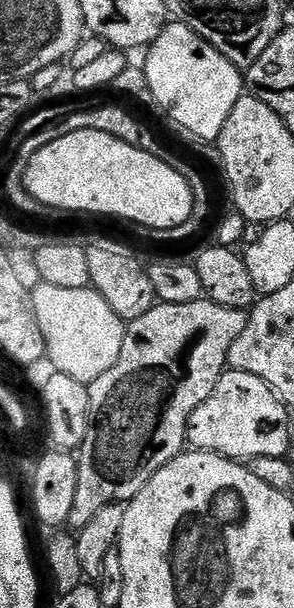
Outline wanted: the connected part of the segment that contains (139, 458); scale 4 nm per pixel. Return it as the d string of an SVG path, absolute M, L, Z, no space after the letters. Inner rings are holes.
M202 296L191 304L157 302L147 312L143 312L143 316L139 316L139 320L131 320L126 325L123 348L119 348L119 360L115 360L115 364L111 364L111 368L107 368L107 372L103 372L103 376L99 376L99 380L88 383L90 396L89 427L87 428L85 442L79 449L79 457L77 458L79 484L75 488L75 508L71 508L71 516L68 521L68 525L73 526L74 531L82 530L87 524L91 524L91 516L95 516L95 512L99 512L99 508L114 504L128 504L147 485L151 476L155 476L155 472L159 472L159 468L163 468L172 458L177 457L186 449L191 416L195 412L195 408L199 408L199 404L203 404L203 400L207 400L207 396L211 396L211 392L215 392L215 384L219 384L219 380L228 367L231 344L235 344L235 340L239 340L243 328L247 328L248 319L249 310L227 308L223 304L215 304Z

